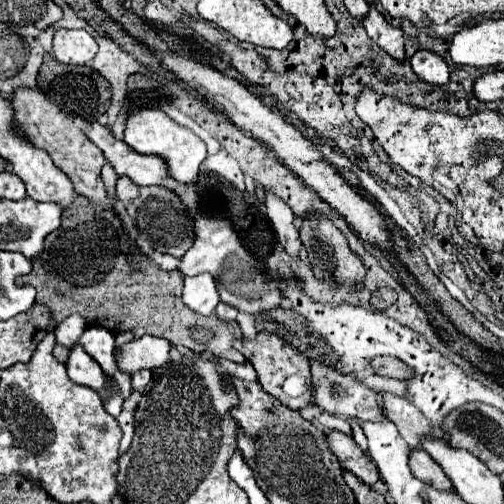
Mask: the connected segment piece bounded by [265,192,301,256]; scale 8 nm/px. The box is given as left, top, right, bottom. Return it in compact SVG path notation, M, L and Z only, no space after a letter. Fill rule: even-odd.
M273 192L265 194L265 208L267 208L267 216L269 216L273 230L279 238L279 242L283 244L285 252L289 256L297 256L301 240L299 240L299 230L295 226L293 210L283 200L279 200Z

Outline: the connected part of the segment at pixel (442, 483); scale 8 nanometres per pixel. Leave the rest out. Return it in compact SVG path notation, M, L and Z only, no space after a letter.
M411 450L411 454L409 454L409 468L411 468L411 472L419 480L427 482L429 486L453 490L451 480L441 472L441 466L435 460L431 460L431 456L427 452L423 452L423 450Z

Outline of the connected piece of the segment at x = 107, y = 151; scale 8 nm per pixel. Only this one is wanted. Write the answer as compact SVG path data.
M91 122L87 124L87 138L107 156L107 160L113 164L115 172L119 176L129 176L135 184L139 186L153 186L153 184L161 184L161 186L167 186L171 190L175 190L181 198L189 200L189 202L199 202L199 192L197 192L197 186L195 184L179 184L175 178L169 176L169 170L167 170L167 162L155 154L139 154L135 150L131 150L123 140L117 140L113 136L113 132L103 126L103 124L97 124L97 122Z

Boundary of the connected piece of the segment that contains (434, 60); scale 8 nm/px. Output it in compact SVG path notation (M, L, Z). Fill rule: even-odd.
M417 50L411 58L411 66L415 70L415 74L429 82L429 84L437 84L437 86L443 86L449 82L449 66L447 62L431 52L431 50Z

